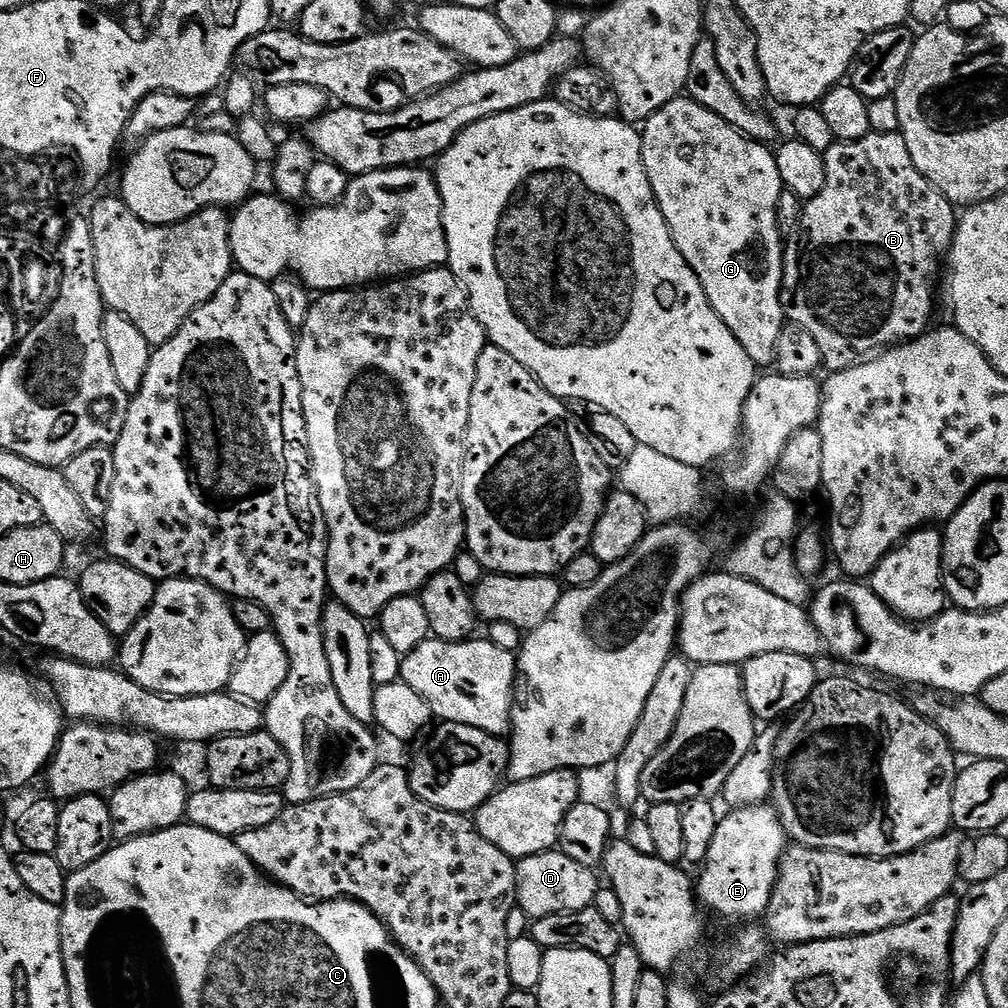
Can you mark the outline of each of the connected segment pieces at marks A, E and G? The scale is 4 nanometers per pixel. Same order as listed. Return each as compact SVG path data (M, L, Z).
M429 638L400 661L400 680L418 690L437 721L474 726L491 736L509 735L516 686L517 653L507 652L487 638L446 642Z
M767 803L756 804L753 808L738 808L727 813L720 821L718 830L714 830L714 842L710 842L710 854L707 860L704 861L702 867L699 869L700 880L698 876L698 883L695 885L694 891L698 897L699 903L703 905L705 909L708 908L712 912L717 912L724 920L748 920L744 922L752 922L755 918L763 917L770 906L770 898L772 897L772 891L776 885L776 879L780 873L780 859L784 856L786 849L789 847L790 841L788 834L785 832L782 822L780 821L780 815L776 813L776 809L769 806Z
M677 98L671 100L666 106L662 106L653 116L643 121L642 154L644 155L646 174L650 178L650 186L654 190L654 198L662 210L662 218L666 218L666 226L674 238L674 246L678 246L678 250L682 254L682 258L686 258L690 270L694 270L698 282L702 282L702 290L706 290L706 298L710 302L710 306L714 306L714 310L720 315L722 322L726 322L726 326L734 334L734 338L738 338L738 342L742 342L742 350L746 350L746 354L750 354L750 358L757 366L775 365L778 338L786 323L780 297L785 245L782 243L776 221L776 207L785 186L778 174L775 151L769 145L760 144L757 140L751 140L749 136L743 136L737 128L730 126L730 122L722 122L722 118L718 118L718 114L706 110L706 106L702 106L690 98Z

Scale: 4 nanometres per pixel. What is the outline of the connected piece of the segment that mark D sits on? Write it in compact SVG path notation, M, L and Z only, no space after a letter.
M559 850L527 856L516 866L516 904L532 920L546 918L546 914L566 914L593 907L596 891L602 887L596 875L593 869L574 862L574 858Z

